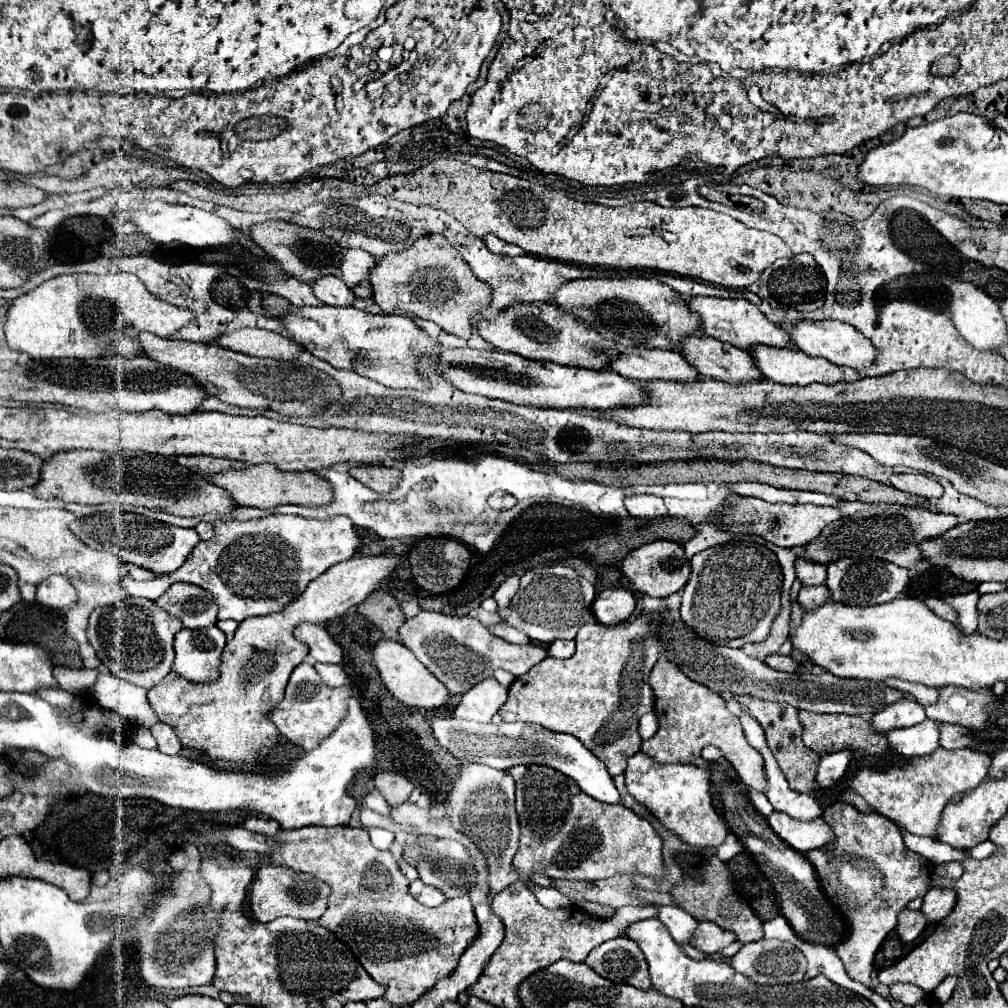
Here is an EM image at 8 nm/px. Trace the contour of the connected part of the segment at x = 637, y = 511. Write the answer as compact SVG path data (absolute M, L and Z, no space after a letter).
M642 494L642 496L628 496L624 500L626 510L636 516L636 518L656 518L656 516L666 516L668 510L662 502L662 498L658 496L650 496L650 494Z

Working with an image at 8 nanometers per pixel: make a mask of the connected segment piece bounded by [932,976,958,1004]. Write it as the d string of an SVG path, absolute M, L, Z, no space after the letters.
M948 976L948 978L944 978L938 986L936 986L936 990L932 992L934 994L934 998L938 1000L938 1002L948 1002L950 1000L950 996L952 996L952 992L954 992L954 988L956 988L956 980L958 980L958 976Z

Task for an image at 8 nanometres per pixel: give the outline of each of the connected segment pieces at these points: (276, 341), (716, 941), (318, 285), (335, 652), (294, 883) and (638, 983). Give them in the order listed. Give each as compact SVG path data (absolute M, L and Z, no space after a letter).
M240 328L234 332L224 332L216 340L216 344L248 356L280 358L280 360L296 360L298 354L304 350L294 340L260 328Z
M698 922L698 928L694 930L690 944L698 950L702 950L704 954L716 954L722 948L726 948L730 942L734 942L736 938L732 936L732 932L722 930L720 926L716 926L714 922Z
M322 276L322 278L314 280L312 288L314 288L314 296L316 296L322 304L348 306L348 304L354 302L352 290L350 290L338 276Z
M300 626L298 636L310 646L310 654L318 662L326 662L326 664L340 664L342 662L342 648L332 640L332 636L328 634L326 628Z
M264 864L260 866L252 888L250 888L250 906L254 912L254 918L260 922L270 922L280 916L292 916L302 920L318 920L326 912L326 900L330 896L328 884L322 880L316 880L312 874L302 874L292 868Z
M630 938L604 942L588 954L586 964L602 978L608 978L612 982L624 982L644 990L650 988L648 964L638 944Z

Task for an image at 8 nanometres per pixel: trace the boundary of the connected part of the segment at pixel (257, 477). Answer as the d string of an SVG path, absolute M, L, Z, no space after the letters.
M256 464L240 470L226 470L208 476L208 480L226 492L230 492L232 500L240 506L256 506L256 508L274 508L280 504L302 504L302 506L324 506L332 500L332 488L328 482L320 478L316 472L284 472L274 464Z

